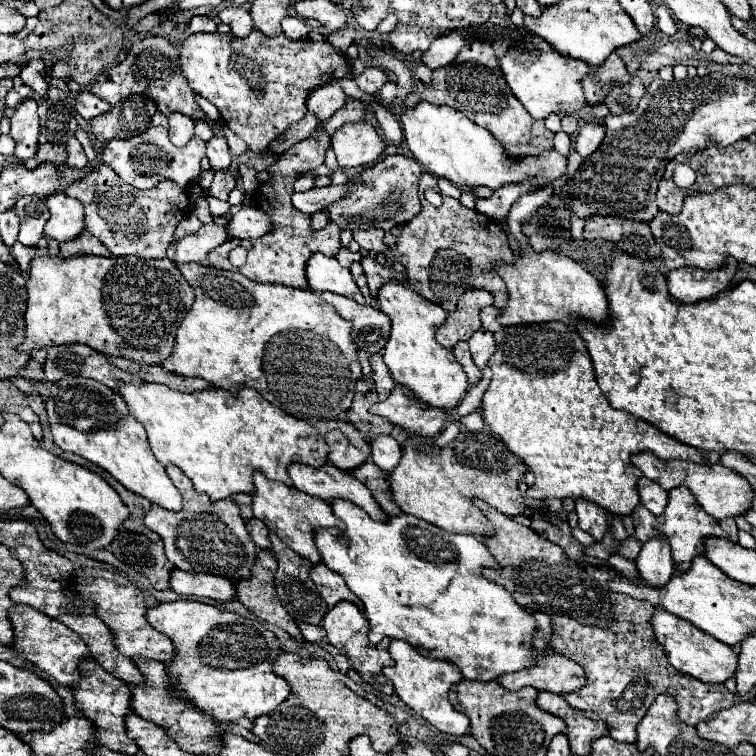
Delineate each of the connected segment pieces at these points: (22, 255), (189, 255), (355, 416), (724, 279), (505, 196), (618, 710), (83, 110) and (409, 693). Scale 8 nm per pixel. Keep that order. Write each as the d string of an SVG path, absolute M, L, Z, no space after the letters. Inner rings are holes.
M17 242L11 250L13 250L13 256L15 256L15 260L17 260L17 264L19 264L19 268L21 268L23 272L29 272L31 260L43 254L39 248L29 248L29 246L23 246L23 244L19 244L19 242Z
M203 224L199 228L199 232L189 234L189 236L183 236L177 242L177 248L175 248L177 262L205 262L207 254L215 246L227 242L229 238L231 236L229 236L229 230L225 226Z
M355 404L351 406L351 410L347 412L347 420L357 426L359 432L363 432L365 436L377 436L377 434L391 434L393 424L385 422L381 416L373 416L365 410L355 410Z
M729 258L729 264L719 270L679 268L667 274L669 294L683 304L697 304L699 300L715 300L721 294L737 268L737 262Z
M517 184L517 186L503 186L503 188L495 190L495 192L493 192L493 196L491 196L491 198L487 198L487 200L477 198L477 212L487 214L487 216L489 216L489 218L493 218L495 222L501 222L501 220L507 216L507 212L509 212L509 208L511 208L513 200L517 200L517 198L519 198L521 194L525 194L525 192L527 192L525 184ZM479 200L481 200L481 202L487 202L487 204L481 204L481 206L479 206Z
M617 594L613 600L613 620L609 622L609 628L585 626L569 616L551 618L551 648L565 658L571 658L587 672L587 686L563 698L577 710L599 714L609 728L609 736L625 744L635 744L637 724L659 694L669 694L677 700L679 718L689 726L707 720L707 716L717 714L721 708L733 706L737 700L723 684L703 684L693 676L677 672L669 660L665 660L665 652L661 652L661 644L657 644L653 626L649 624L653 612L653 604Z
M83 90L77 100L75 100L75 110L79 112L79 116L83 116L85 120L91 120L99 114L105 114L111 110L111 104L105 104L101 98L93 96L93 92Z
M391 640L389 654L395 660L395 666L385 668L383 674L393 682L397 696L409 708L413 708L419 716L423 716L429 724L433 724L439 732L445 732L445 734L451 734L451 736L467 734L469 732L469 718L465 714L457 712L447 700L451 686L463 680L461 672L457 668L453 668L453 664L449 664L449 662L431 660L431 658L421 656L413 646L405 644L403 640Z

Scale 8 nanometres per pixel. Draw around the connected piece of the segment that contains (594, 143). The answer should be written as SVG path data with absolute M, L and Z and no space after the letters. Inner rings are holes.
M591 122L591 124L585 124L585 126L579 130L579 134L577 134L575 150L577 150L583 158L587 158L589 154L593 154L593 152L599 148L603 136L605 136L605 126L603 126L603 124L593 124L593 122Z

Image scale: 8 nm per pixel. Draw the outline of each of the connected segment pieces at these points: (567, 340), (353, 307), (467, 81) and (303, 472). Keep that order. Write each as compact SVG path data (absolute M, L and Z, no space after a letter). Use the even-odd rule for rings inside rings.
M547 322L547 324L533 324L533 326L509 326L509 328L501 328L499 332L495 332L495 340L497 340L497 352L489 360L489 368L493 370L493 378L491 378L491 384L489 384L487 392L483 394L481 414L483 414L483 420L491 426L493 434L499 436L529 466L529 470L535 474L535 486L527 490L527 494L531 498L537 498L537 500L545 500L545 498L573 498L573 500L585 498L585 500L591 500L591 502L599 504L601 508L605 508L607 512L611 512L615 516L629 516L639 506L637 482L641 478L641 472L637 472L637 468L631 464L633 454L653 452L659 460L689 460L689 462L695 462L695 464L707 464L701 450L697 450L693 446L687 446L687 444L679 444L675 438L659 432L655 426L651 426L645 420L639 420L639 418L631 416L629 412L611 408L609 400L603 396L603 392L601 392L601 388L599 388L597 380L595 380L595 370L593 370L591 356L587 352L587 346L585 346L583 338L577 332L573 332L571 328L567 328L565 324Z
M322 292L321 298L327 304L331 304L345 320L353 324L351 336L353 336L357 350L377 354L385 348L389 332L391 332L391 320L389 316L385 316L385 312L373 306L357 304L351 298L343 298L331 292Z
M473 42L473 46L465 46L451 64L433 70L431 86L425 92L413 92L401 104L393 104L393 106L413 108L419 102L445 104L463 112L477 126L487 128L503 144L505 152L513 158L533 156L553 148L555 134L545 128L543 120L535 120L533 116L529 116L523 104L513 96L513 92L509 92L499 60L489 42Z
M291 464L289 476L297 490L315 496L323 502L345 498L359 508L363 508L373 520L385 522L389 516L381 510L381 506L373 500L369 488L361 484L357 478L353 478L349 472L341 472L333 464L325 464L321 468L305 466L305 464Z

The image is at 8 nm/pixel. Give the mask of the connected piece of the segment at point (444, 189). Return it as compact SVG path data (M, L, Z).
M445 178L438 179L438 187L440 189L440 192L443 195L446 195L455 199L459 199L462 194L462 190L459 187L455 186Z

